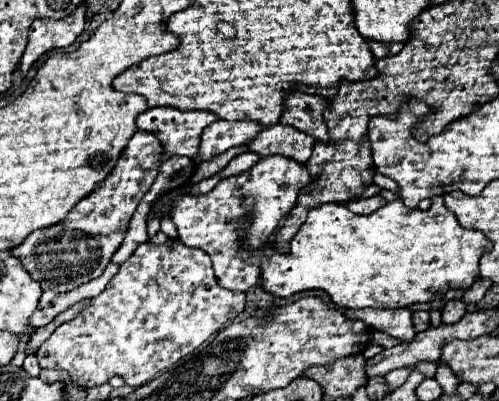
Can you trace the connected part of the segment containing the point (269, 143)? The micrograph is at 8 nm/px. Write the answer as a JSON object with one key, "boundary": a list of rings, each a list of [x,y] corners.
{"boundary":[[[275,124],[271,128],[263,128],[257,142],[249,144],[249,148],[261,156],[281,154],[293,158],[297,162],[307,162],[313,152],[311,136],[283,124]]]}

